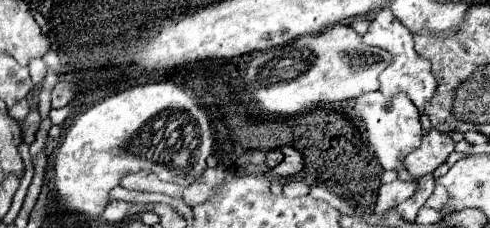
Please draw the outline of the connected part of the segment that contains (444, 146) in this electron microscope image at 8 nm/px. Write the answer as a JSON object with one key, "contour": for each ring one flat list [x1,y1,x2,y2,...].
{"contour":[[430,129,428,133,422,135,420,147,402,157,402,163,410,175,416,173,416,177,422,177,426,173,432,173,438,165,442,165,452,151,454,151,452,137,438,129]]}

